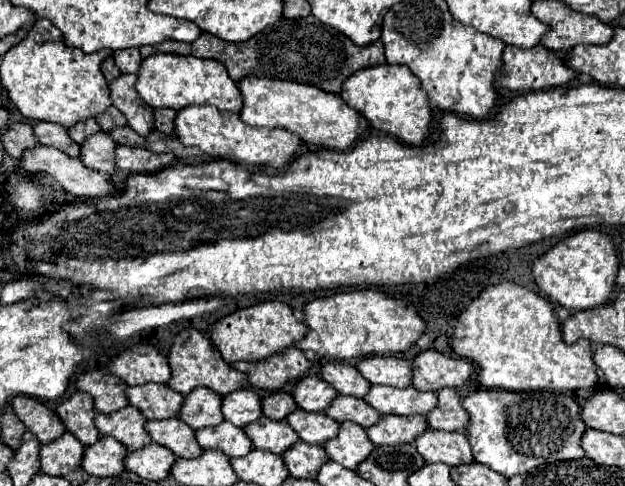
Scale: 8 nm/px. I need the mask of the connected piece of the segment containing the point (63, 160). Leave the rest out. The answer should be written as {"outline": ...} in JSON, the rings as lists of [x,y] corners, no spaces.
{"outline":[[[37,144],[35,148],[25,150],[21,164],[23,164],[26,172],[32,173],[30,175],[53,176],[59,184],[61,184],[61,180],[63,180],[67,186],[65,186],[65,184],[61,184],[61,186],[63,186],[69,194],[73,194],[73,196],[81,196],[81,198],[103,198],[103,196],[113,196],[113,194],[117,192],[117,188],[113,186],[113,182],[111,182],[109,176],[105,176],[105,174],[101,174],[101,172],[97,172],[97,170],[87,168],[87,166],[81,162],[81,158],[71,158],[71,156],[67,156],[65,152],[55,150],[55,148],[49,148],[49,146]]]}

